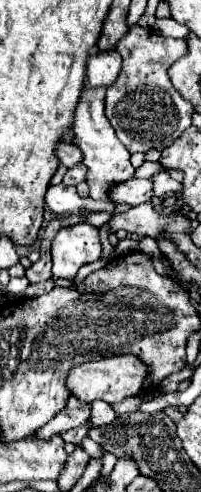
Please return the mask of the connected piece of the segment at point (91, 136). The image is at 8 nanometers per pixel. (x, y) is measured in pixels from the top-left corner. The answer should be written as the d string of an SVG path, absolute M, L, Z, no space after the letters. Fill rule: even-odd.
M85 87L83 89L79 105L75 109L71 131L73 131L73 145L77 145L83 151L83 165L87 167L87 185L91 189L89 195L93 199L109 201L107 191L111 189L111 183L131 179L135 173L135 167L129 163L131 153L117 139L115 129L111 127L109 119L105 117L105 87Z

